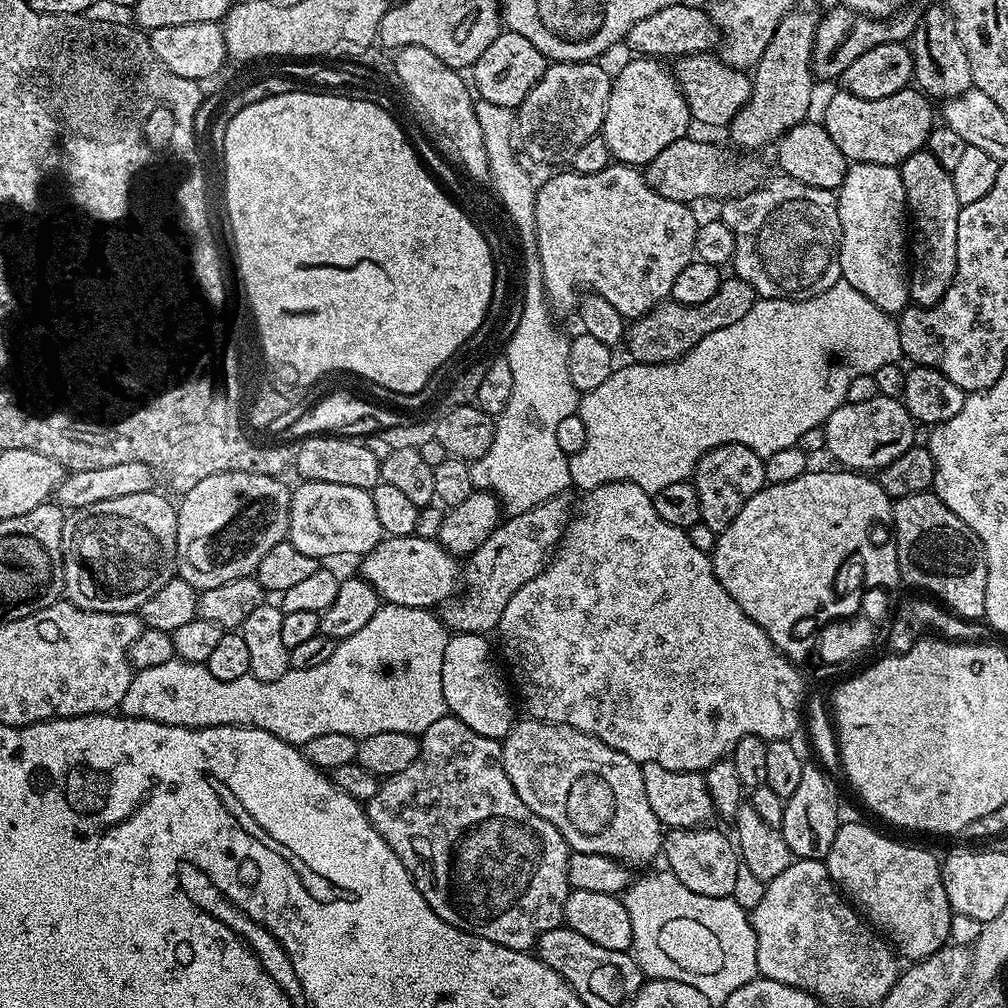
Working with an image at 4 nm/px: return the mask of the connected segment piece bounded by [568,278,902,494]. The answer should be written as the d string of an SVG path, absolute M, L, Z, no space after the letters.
M842 278L837 284L830 286L830 290L814 298L805 300L757 299L756 305L750 310L750 314L746 314L746 318L734 322L734 326L722 326L722 330L714 330L714 334L706 334L702 342L698 342L698 346L694 346L682 358L665 364L628 362L625 368L617 367L612 371L610 378L606 378L606 382L602 382L598 390L590 390L581 395L578 415L582 418L582 422L586 422L586 446L582 446L582 450L578 450L576 454L568 458L571 487L581 488L581 493L587 494L595 490L599 484L629 480L634 486L642 486L642 490L654 494L666 486L671 486L674 482L688 480L696 469L696 463L707 452L723 444L750 446L754 454L763 457L774 454L777 450L797 447L802 434L806 434L806 430L823 426L830 418L830 414L834 414L834 410L838 410L838 406L845 403L846 390L850 390L850 382L854 382L854 378L875 376L878 370L882 370L882 366L897 363L901 356L899 323L889 313L878 310L878 306L874 306L874 302L866 298L866 294L858 294L858 290L854 290L854 286L850 286Z

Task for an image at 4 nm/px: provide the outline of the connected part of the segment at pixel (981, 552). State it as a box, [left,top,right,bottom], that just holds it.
[892,490,988,621]

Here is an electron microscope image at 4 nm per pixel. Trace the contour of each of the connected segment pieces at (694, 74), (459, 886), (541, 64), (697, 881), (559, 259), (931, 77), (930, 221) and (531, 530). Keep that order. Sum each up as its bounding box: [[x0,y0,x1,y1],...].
[[671,52,752,129],[367,714,570,952],[470,30,549,110],[662,826,742,898],[535,162,698,322],[910,3,972,102],[898,150,962,308],[438,494,574,633]]

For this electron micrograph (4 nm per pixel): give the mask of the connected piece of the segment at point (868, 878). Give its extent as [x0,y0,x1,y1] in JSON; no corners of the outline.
[826,822,954,962]

